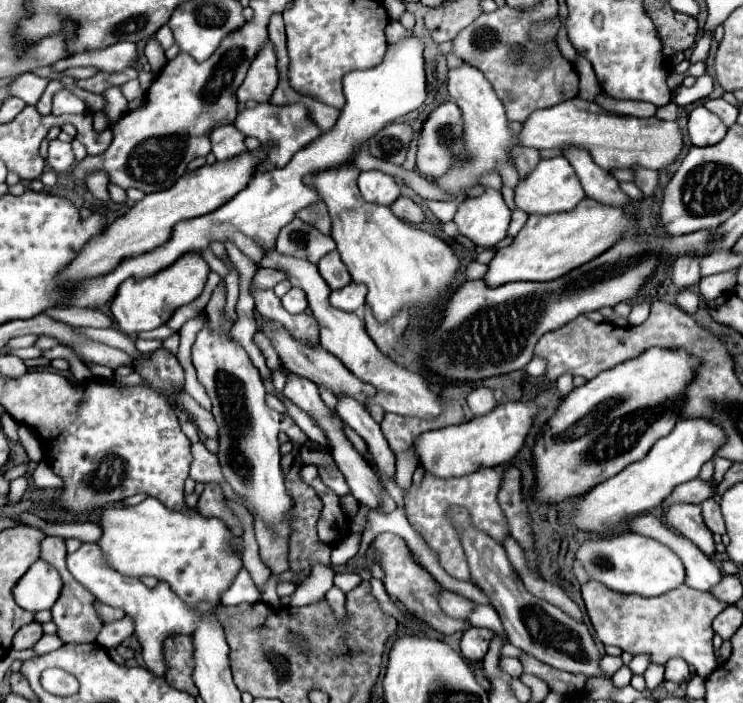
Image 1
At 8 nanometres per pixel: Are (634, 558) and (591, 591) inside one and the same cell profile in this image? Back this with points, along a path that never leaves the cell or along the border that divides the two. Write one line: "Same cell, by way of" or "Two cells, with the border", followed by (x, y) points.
Two cells, with the border (591, 579), (601, 582), (601, 585), (607, 586), (610, 590), (615, 590), (616, 592), (639, 594), (645, 597), (661, 596), (682, 586)

